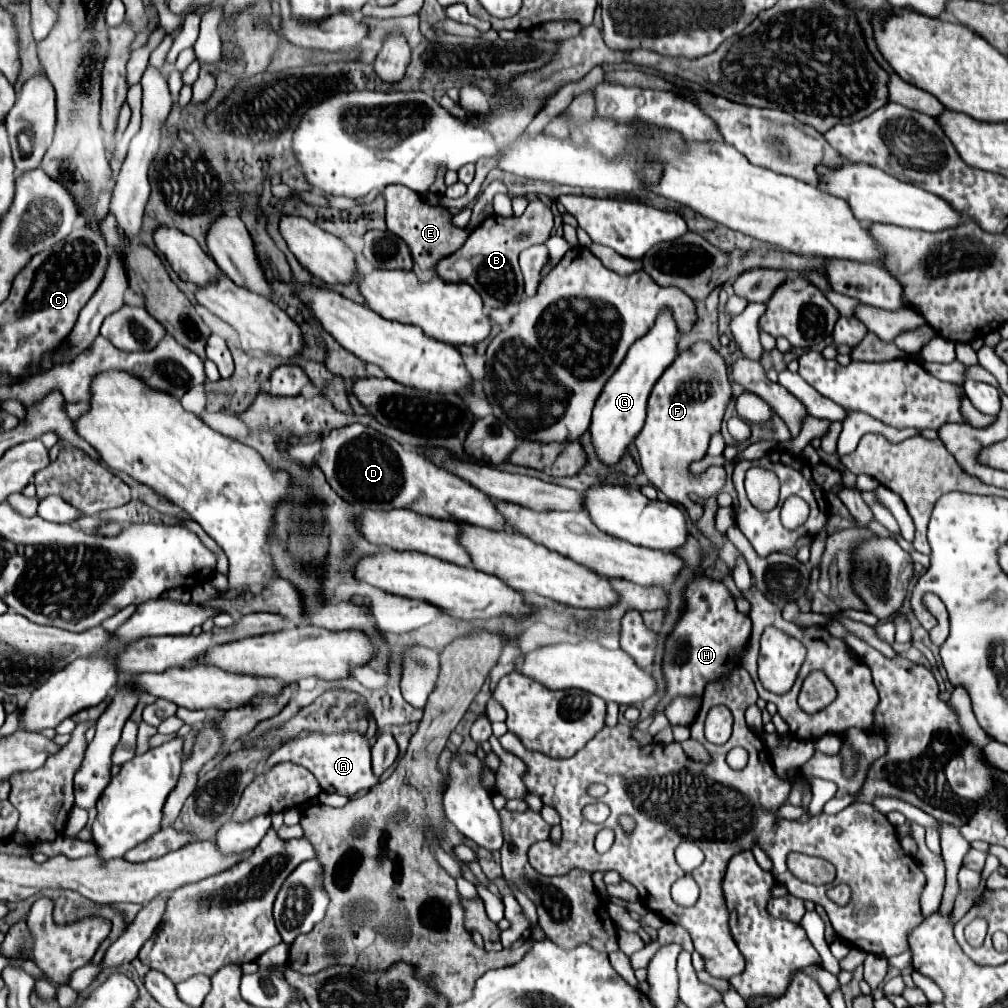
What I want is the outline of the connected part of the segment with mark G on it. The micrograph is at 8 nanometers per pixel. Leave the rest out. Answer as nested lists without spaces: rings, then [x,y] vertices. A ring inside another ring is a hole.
[[[663,308],[659,310],[651,330],[643,338],[633,342],[625,360],[619,364],[619,370],[607,380],[603,392],[595,402],[593,420],[591,420],[593,446],[605,464],[609,466],[617,464],[625,448],[635,440],[635,436],[643,428],[647,398],[651,394],[651,388],[665,372],[665,368],[671,366],[671,362],[677,358],[679,354],[677,344],[679,344],[679,328],[675,326],[675,318],[671,310]]]

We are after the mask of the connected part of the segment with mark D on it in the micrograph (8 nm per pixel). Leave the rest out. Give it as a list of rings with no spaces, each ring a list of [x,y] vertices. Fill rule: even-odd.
[[[351,424],[343,426],[339,430],[331,430],[327,438],[321,438],[321,452],[315,456],[317,466],[323,470],[329,486],[355,510],[393,510],[393,508],[409,508],[417,514],[431,516],[431,518],[441,518],[441,520],[453,520],[453,522],[463,522],[463,524],[475,524],[491,530],[505,530],[505,518],[495,510],[495,502],[471,486],[469,482],[461,480],[455,474],[449,474],[441,466],[435,466],[431,460],[427,460],[423,454],[415,450],[405,450],[399,442],[393,438],[363,426],[363,424]]]

